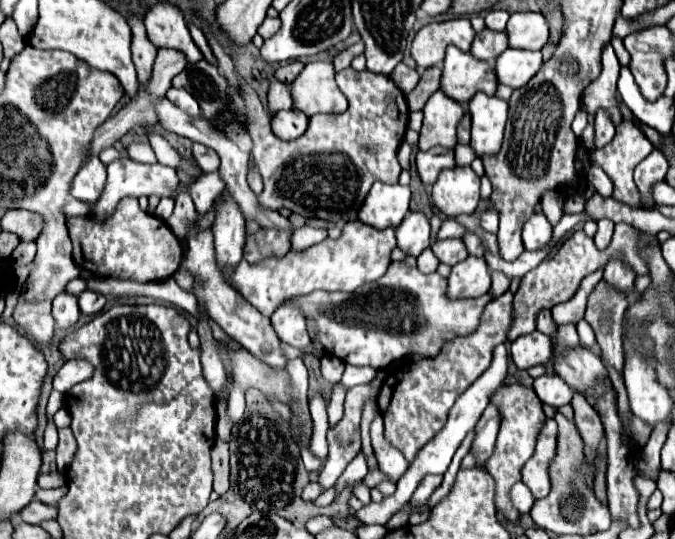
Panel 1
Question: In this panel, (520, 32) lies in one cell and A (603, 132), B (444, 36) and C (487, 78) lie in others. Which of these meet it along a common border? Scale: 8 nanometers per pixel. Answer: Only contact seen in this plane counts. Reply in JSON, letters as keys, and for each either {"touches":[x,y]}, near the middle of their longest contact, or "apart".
{"A":"apart","B":"apart","C":"apart"}

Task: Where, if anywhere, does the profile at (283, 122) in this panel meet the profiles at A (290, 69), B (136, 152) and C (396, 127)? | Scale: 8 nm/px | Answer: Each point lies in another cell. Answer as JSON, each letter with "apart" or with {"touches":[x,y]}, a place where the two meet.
{"A":"apart","B":"apart","C":{"touches":[284,139]}}

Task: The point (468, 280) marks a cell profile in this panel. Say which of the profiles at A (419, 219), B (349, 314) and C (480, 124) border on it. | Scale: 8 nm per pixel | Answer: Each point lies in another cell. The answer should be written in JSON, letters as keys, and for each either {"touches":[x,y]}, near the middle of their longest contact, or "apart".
{"A":"apart","B":{"touches":[460,298]},"C":"apart"}

